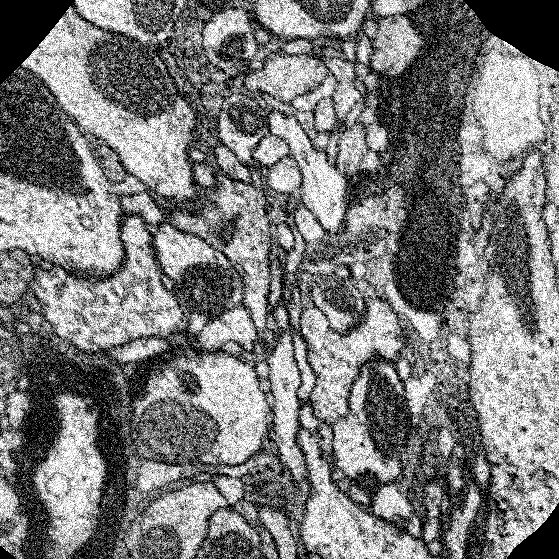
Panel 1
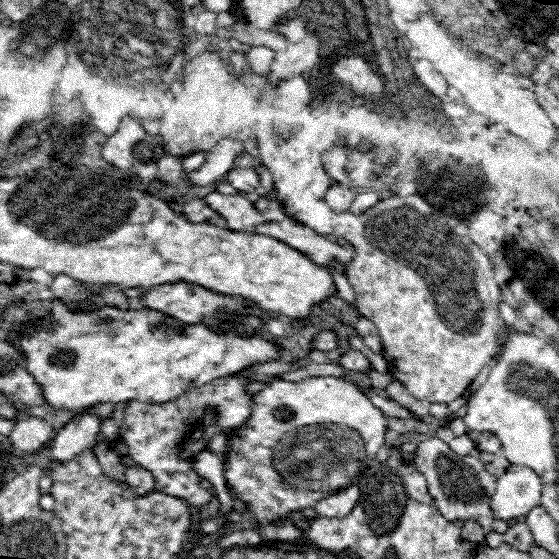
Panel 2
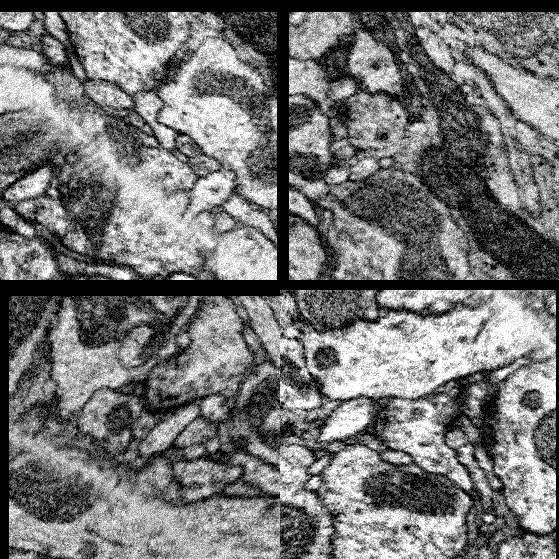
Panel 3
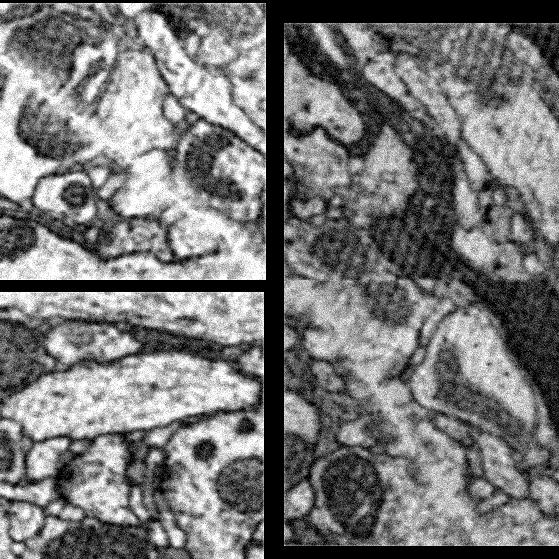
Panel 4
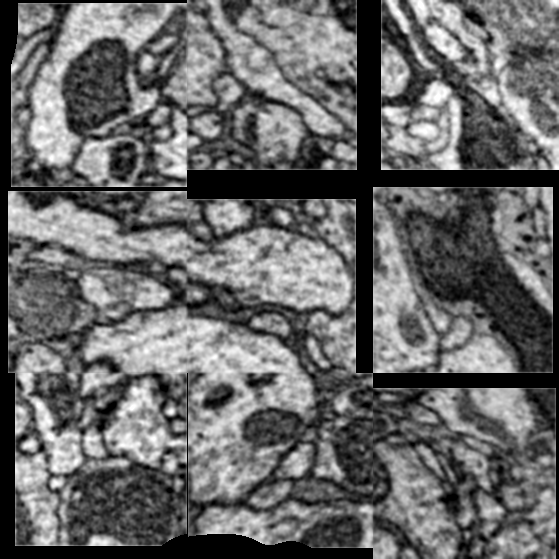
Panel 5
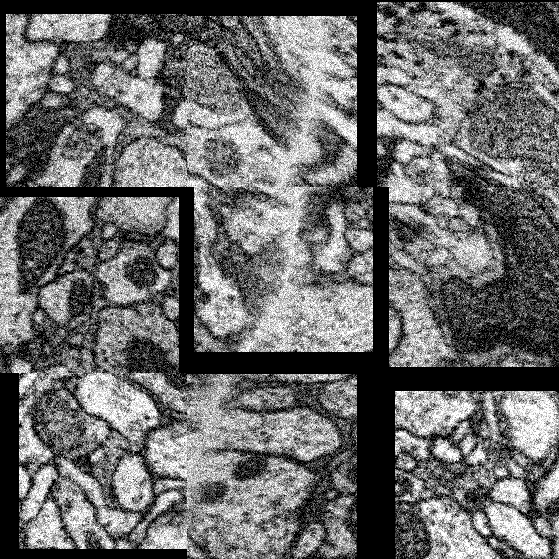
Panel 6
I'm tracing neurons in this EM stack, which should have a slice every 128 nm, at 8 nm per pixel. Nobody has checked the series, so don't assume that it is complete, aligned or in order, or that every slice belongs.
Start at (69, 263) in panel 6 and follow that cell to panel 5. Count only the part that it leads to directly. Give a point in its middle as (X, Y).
(136, 128)

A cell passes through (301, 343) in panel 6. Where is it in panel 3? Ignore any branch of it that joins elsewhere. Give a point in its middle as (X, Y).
(71, 508)

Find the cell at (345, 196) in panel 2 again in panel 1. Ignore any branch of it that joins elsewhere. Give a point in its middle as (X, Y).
(321, 193)

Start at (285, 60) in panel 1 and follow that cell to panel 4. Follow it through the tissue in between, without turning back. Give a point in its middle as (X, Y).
(133, 106)

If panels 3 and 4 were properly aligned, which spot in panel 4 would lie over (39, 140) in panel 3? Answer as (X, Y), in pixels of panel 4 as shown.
(297, 454)

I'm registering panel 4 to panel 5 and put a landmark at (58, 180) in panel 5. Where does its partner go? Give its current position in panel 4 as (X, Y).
(22, 226)

